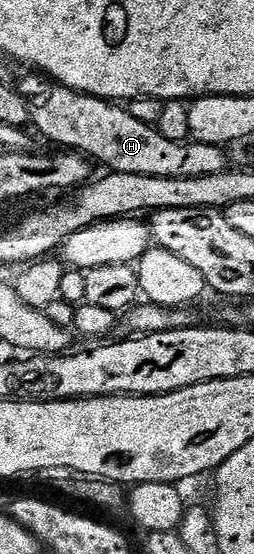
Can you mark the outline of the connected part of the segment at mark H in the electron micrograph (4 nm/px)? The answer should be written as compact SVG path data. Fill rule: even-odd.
M33 73L33 86L23 91L24 99L28 105L28 116L35 133L41 139L49 138L53 147L63 148L68 152L84 155L93 163L108 166L109 171L117 174L133 174L134 176L158 176L159 178L197 178L198 176L214 176L222 174L229 169L230 162L223 149L201 142L175 142L166 140L162 132L158 132L155 126L142 124L130 116L130 112L123 105L108 102L105 98L95 98L89 94L83 94L77 90L71 90L55 82L47 74Z

